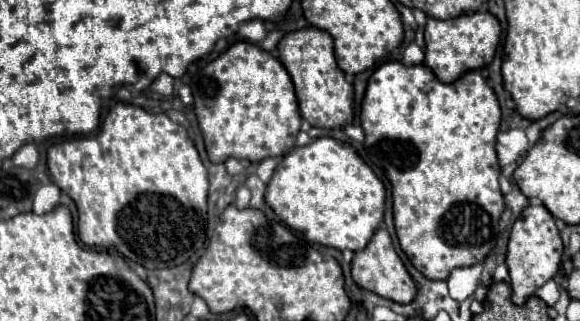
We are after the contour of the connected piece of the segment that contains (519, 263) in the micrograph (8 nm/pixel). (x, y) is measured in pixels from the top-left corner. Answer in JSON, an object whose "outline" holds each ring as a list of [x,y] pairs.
{"outline":[[[528,205],[512,225],[508,253],[506,253],[506,265],[510,271],[510,283],[512,283],[512,301],[516,305],[522,305],[528,297],[536,293],[538,287],[542,287],[548,279],[554,277],[554,273],[560,267],[562,251],[564,251],[564,245],[560,239],[560,231],[556,229],[556,223],[550,211],[544,205]]]}

